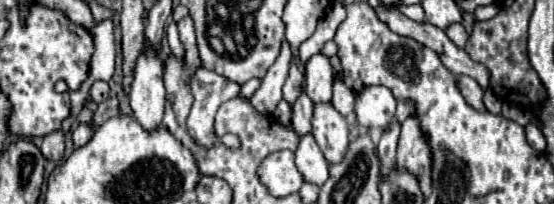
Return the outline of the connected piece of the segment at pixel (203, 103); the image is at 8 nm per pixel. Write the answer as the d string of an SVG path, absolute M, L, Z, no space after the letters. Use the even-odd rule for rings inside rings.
M198 68L190 74L190 92L194 104L188 118L188 132L198 140L198 144L214 144L214 140L218 140L212 130L216 110L222 102L236 98L240 86L218 76L216 72Z

